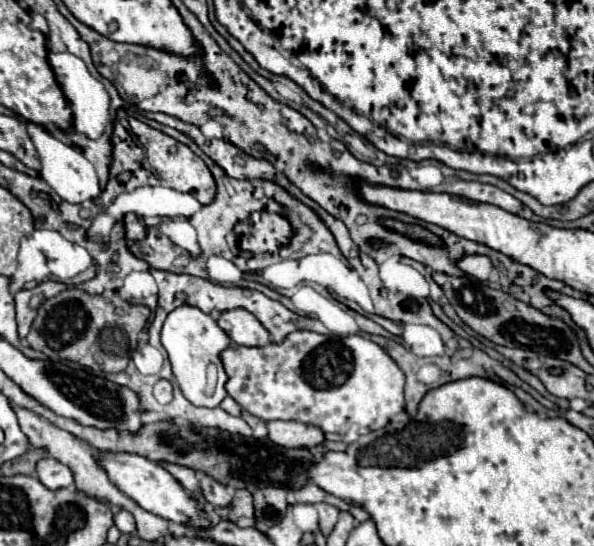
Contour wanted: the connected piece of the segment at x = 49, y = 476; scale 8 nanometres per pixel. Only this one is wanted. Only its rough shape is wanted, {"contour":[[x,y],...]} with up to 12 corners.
{"contour":[[55,458],[37,464],[37,478],[49,488],[73,484],[73,472]]}

